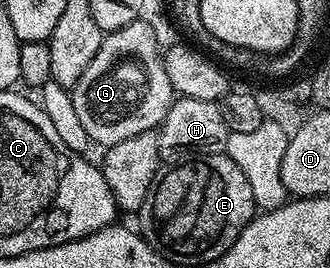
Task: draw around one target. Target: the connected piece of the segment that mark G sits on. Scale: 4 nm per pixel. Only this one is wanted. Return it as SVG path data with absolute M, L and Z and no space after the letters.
M136 21L103 36L97 57L89 61L89 69L81 73L81 81L70 88L73 106L85 133L104 148L117 141L137 137L137 133L155 131L163 122L173 102L169 73L165 73L164 52L159 51L155 31L144 21Z

